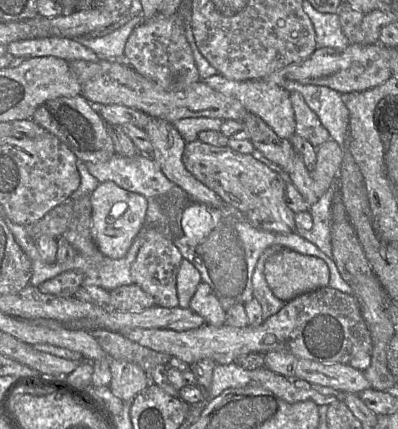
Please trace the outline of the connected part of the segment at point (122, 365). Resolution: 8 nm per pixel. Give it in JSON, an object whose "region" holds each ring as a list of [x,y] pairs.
{"region":[[[110,359],[110,371],[109,387],[123,402],[131,402],[151,383],[148,373],[132,362]]]}

